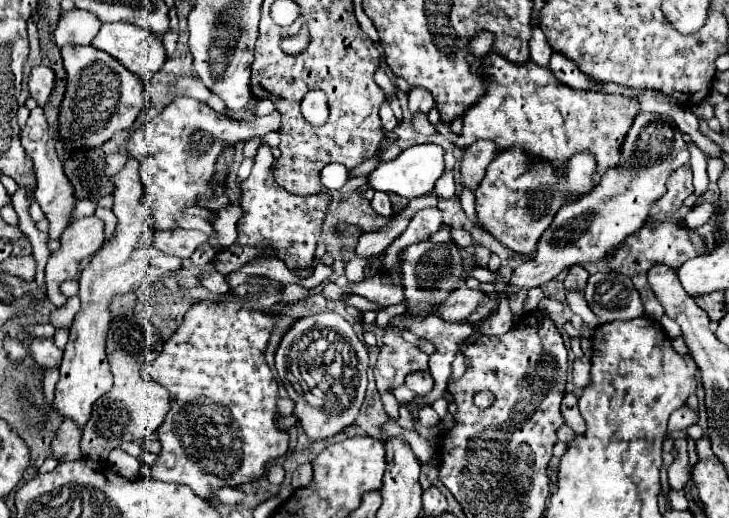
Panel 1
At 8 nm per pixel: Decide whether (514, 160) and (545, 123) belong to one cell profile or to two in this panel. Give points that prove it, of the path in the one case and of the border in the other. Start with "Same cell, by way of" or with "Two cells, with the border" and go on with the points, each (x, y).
Two cells, with the border (499, 151), (520, 148), (533, 161), (541, 160), (550, 163), (556, 173)

